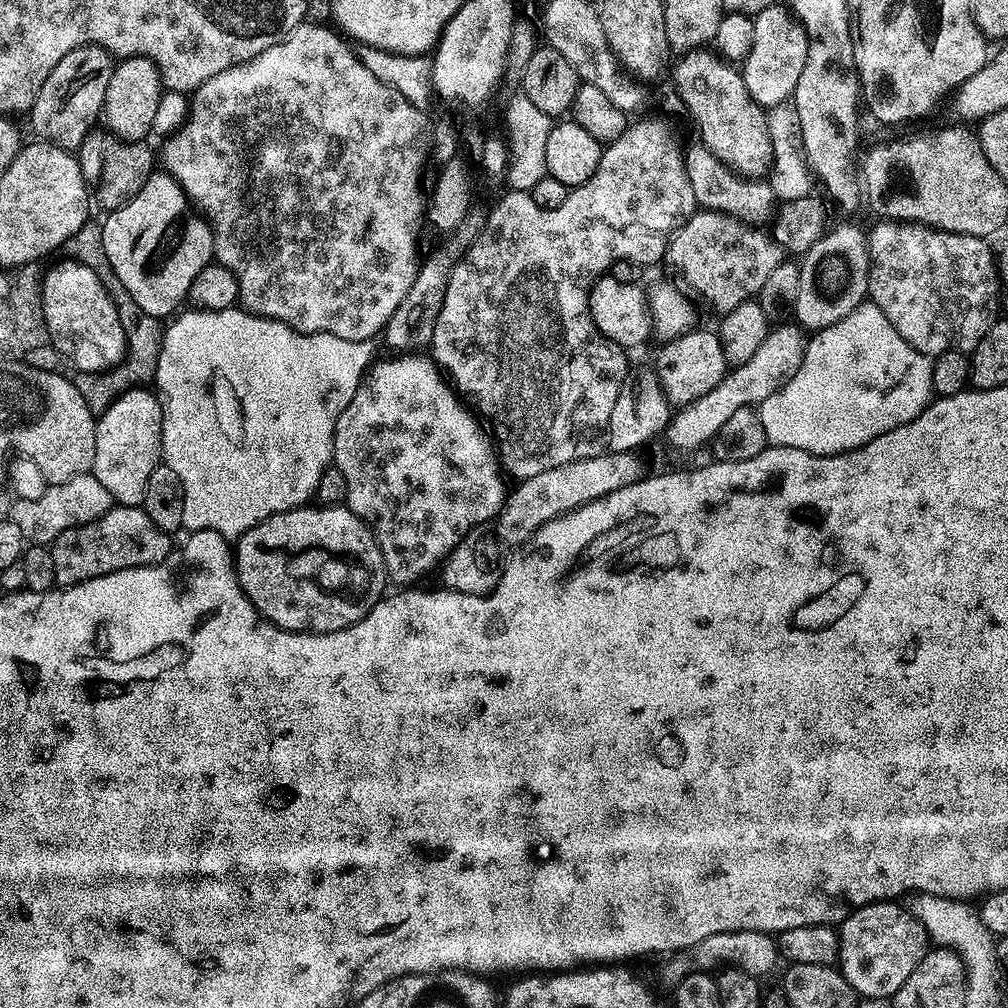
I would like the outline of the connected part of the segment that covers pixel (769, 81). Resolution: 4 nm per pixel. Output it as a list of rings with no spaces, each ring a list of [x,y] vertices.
[[[774,2],[766,10],[756,13],[752,25],[754,42],[750,46],[750,54],[742,62],[742,75],[754,102],[767,110],[787,101],[798,86],[802,66],[806,66],[808,36],[804,33],[803,24],[780,2]]]

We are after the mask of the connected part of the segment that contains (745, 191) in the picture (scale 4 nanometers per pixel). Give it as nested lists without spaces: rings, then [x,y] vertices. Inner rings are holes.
[[[696,142],[692,149],[683,153],[684,169],[690,178],[690,190],[694,190],[694,198],[701,209],[710,212],[725,212],[735,220],[753,226],[764,226],[774,216],[774,195],[768,182],[760,178],[745,178],[728,168],[703,143]]]

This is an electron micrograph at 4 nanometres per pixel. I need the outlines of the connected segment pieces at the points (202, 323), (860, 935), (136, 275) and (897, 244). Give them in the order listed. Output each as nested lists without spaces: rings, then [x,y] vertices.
[[[240,306],[217,312],[187,311],[181,311],[171,321],[173,324],[168,324],[163,329],[164,340],[158,354],[154,388],[162,406],[162,460],[170,466],[170,470],[174,470],[174,474],[178,474],[184,491],[184,528],[189,533],[214,530],[222,534],[225,540],[235,542],[242,534],[246,534],[246,530],[258,526],[266,518],[279,512],[288,512],[291,508],[305,507],[315,497],[318,478],[322,478],[324,471],[333,463],[332,447],[336,423],[342,410],[346,410],[350,398],[354,398],[365,372],[373,363],[374,344],[372,340],[338,338],[329,332],[295,332],[280,320],[266,320],[263,316],[254,316]]]
[[[877,902],[867,904],[861,908],[856,908],[838,926],[839,933],[839,959],[838,967],[840,973],[850,982],[850,986],[856,991],[857,997],[869,996],[872,1000],[880,1000],[895,996],[896,991],[914,974],[914,966],[924,957],[924,953],[929,951],[930,941],[928,932],[918,922],[918,918],[912,916],[907,907],[899,908],[896,902]]]
[[[163,170],[153,171],[151,178],[146,182],[146,186],[142,186],[142,190],[138,190],[138,194],[134,194],[134,198],[130,198],[130,202],[126,202],[121,208],[111,209],[105,216],[108,217],[102,220],[102,246],[106,246],[106,258],[110,262],[114,274],[118,274],[119,281],[121,281],[126,290],[129,291],[129,298],[132,299],[146,315],[152,315],[157,318],[165,318],[164,316],[168,315],[168,317],[171,317],[173,313],[181,307],[179,304],[184,304],[185,301],[187,301],[190,284],[194,281],[194,278],[197,277],[198,272],[213,263],[212,230],[209,228],[207,221],[198,215],[192,205],[188,203],[188,195],[181,190],[180,184]]]
[[[884,220],[876,222],[872,228],[872,233],[867,233],[868,242],[868,290],[871,303],[876,304],[882,310],[882,314],[902,334],[904,341],[910,346],[914,346],[919,352],[923,352],[929,358],[941,356],[943,352],[967,352],[971,353],[974,348],[986,337],[987,331],[998,319],[996,312],[996,284],[998,285],[998,260],[994,255],[987,239],[982,236],[967,236],[964,232],[944,232],[941,228],[929,226],[923,222],[905,222],[902,220]]]

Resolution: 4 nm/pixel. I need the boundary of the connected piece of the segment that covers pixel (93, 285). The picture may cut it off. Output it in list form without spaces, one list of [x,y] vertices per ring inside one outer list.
[[[61,259],[57,268],[43,273],[41,309],[51,347],[56,347],[78,372],[107,372],[125,359],[127,335],[119,321],[119,310],[104,283],[90,266]]]

